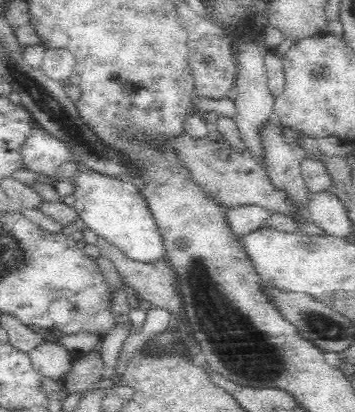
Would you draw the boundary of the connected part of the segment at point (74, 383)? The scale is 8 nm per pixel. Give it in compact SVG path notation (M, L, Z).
M91 353L85 355L81 359L75 359L67 377L65 377L65 385L67 389L73 393L77 391L85 391L87 387L93 387L99 383L99 379L103 377L103 369L107 365L103 363L103 355L101 353Z

